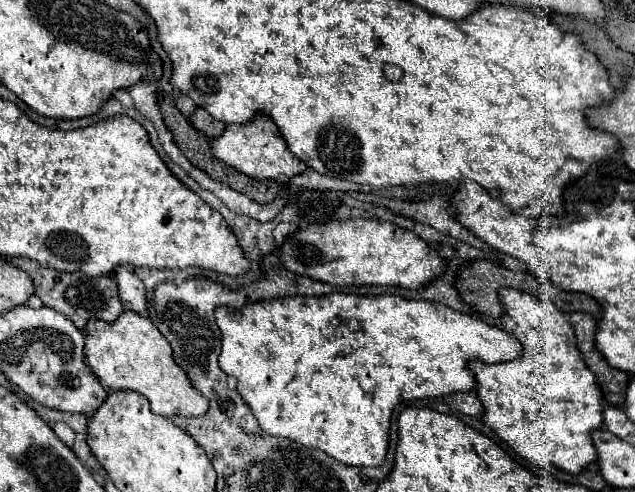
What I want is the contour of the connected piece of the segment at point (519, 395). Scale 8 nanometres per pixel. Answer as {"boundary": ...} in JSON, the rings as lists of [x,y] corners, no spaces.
{"boundary":[[[511,288],[501,292],[501,300],[505,300],[505,310],[517,324],[513,328],[513,336],[523,344],[523,356],[499,364],[483,364],[477,360],[471,364],[471,370],[479,382],[477,396],[485,406],[483,422],[499,438],[501,434],[509,434],[509,446],[521,458],[533,462],[535,466],[548,472],[548,467],[553,464],[565,472],[579,474],[591,462],[597,460],[597,450],[593,446],[591,432],[603,426],[603,394],[599,382],[581,358],[577,338],[567,314],[563,314],[551,300],[541,300],[537,296]]]}

